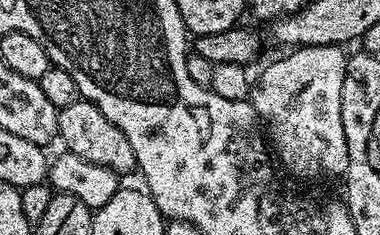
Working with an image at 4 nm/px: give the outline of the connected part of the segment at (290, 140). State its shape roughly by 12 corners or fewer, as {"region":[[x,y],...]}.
{"region":[[337,45],[297,47],[250,102],[279,166],[348,174]]}

